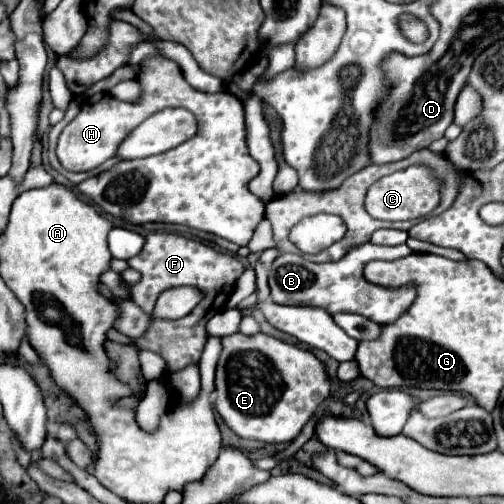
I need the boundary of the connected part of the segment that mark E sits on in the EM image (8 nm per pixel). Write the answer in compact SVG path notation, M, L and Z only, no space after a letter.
M238 332L222 338L222 354L216 366L216 410L230 426L230 430L240 438L260 440L268 444L280 444L282 440L292 442L328 396L330 380L326 376L324 364L312 352L300 350L264 332L254 336Z

